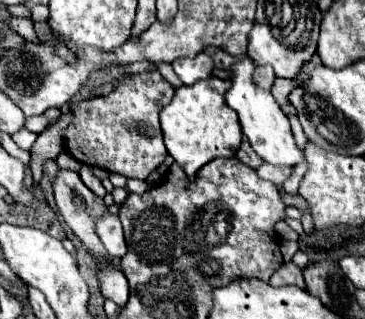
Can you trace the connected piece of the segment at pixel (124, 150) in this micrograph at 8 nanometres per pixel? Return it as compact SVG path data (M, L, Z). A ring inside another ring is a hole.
M158 70L134 74L126 78L108 96L96 96L84 102L72 102L72 124L62 134L64 150L86 166L96 166L126 178L146 180L160 162L168 156L162 142L158 114L174 96L174 88L160 76Z

